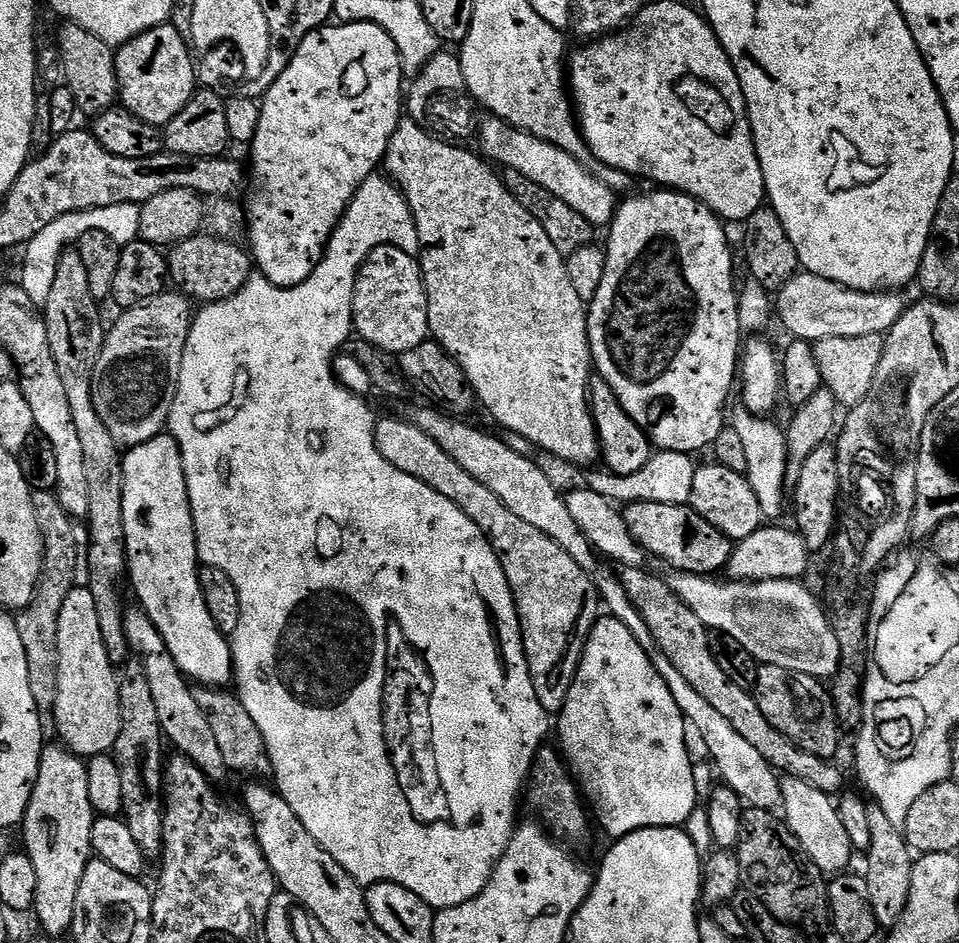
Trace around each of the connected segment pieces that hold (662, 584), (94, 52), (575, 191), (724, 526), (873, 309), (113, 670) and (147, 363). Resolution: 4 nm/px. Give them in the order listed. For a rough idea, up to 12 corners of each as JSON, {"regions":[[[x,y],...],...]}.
{"regions":[[[621,567],[658,651],[781,777],[839,793],[835,763],[791,744],[714,660],[667,579]],[[59,25],[63,83],[77,113],[117,103],[116,53],[90,30]],[[494,115],[479,121],[485,161],[611,225],[617,193],[591,167]],[[700,464],[688,504],[739,542],[764,523],[747,475]],[[800,270],[774,312],[789,337],[886,334],[906,301]],[[73,586],[58,614],[59,743],[111,753],[120,677],[98,606]],[[179,291],[107,329],[92,401],[127,450],[165,431],[193,301]]]}

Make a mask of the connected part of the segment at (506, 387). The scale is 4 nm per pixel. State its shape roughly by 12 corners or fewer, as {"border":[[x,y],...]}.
{"border":[[401,119],[428,331],[505,433],[597,463],[586,302],[475,151]]}

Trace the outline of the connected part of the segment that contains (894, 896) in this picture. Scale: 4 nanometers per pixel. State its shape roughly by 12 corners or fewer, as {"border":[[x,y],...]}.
{"border":[[872,802],[866,853],[877,925],[900,921],[914,853]]}

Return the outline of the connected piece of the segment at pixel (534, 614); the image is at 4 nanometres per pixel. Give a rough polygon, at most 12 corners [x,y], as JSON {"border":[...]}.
{"border":[[407,419],[390,466],[484,531],[514,594],[538,702],[560,713],[602,612],[558,542]]}

